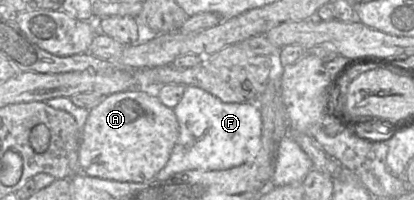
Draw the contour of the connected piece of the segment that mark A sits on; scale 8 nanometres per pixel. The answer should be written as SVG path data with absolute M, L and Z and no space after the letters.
M129 90L108 95L104 97L103 101L98 106L89 111L88 119L83 127L82 139L79 145L80 173L91 177L119 182L146 182L152 180L167 164L178 136L179 124L173 109L162 104L154 91Z

